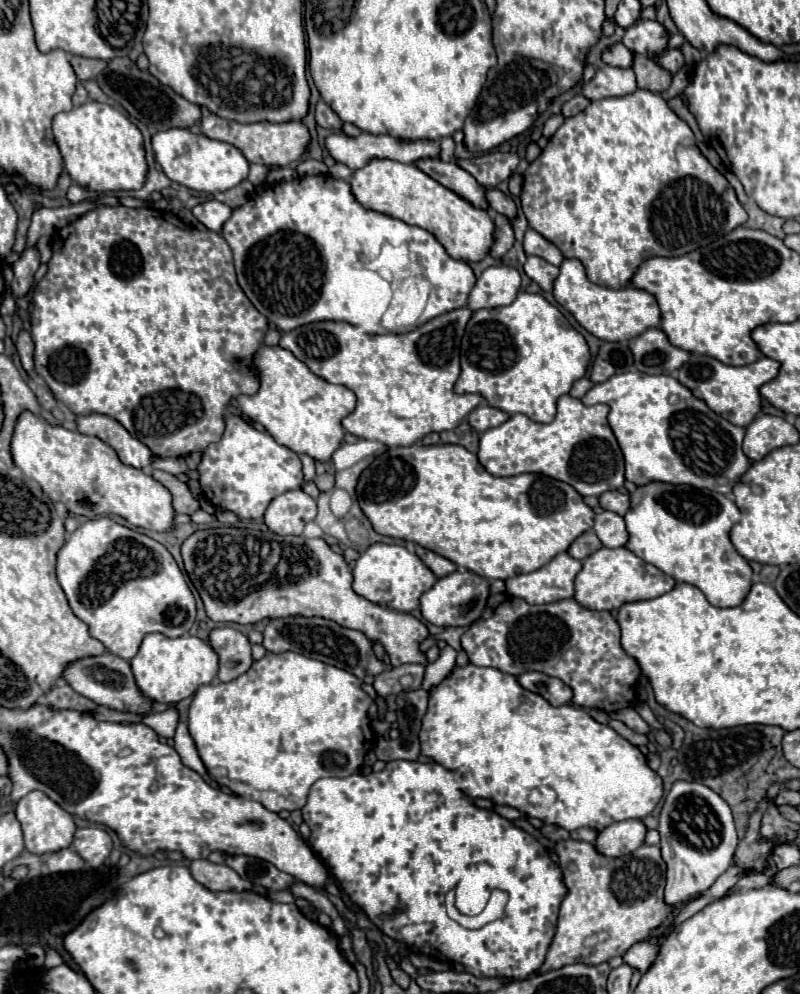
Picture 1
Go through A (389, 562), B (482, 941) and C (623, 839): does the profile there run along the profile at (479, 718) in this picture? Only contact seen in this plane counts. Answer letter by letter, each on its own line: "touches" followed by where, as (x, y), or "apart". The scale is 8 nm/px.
A: apart
B: touches (460, 777)
C: touches (618, 821)

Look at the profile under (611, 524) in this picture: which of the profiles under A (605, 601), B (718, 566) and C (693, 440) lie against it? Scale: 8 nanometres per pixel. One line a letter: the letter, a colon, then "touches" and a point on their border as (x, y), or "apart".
A: touches (614, 547)
B: touches (627, 531)
C: apart

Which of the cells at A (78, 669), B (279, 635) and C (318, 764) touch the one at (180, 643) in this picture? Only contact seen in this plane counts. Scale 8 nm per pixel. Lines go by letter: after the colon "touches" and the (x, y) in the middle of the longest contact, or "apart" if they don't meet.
A: touches (137, 685)
B: apart
C: touches (203, 685)

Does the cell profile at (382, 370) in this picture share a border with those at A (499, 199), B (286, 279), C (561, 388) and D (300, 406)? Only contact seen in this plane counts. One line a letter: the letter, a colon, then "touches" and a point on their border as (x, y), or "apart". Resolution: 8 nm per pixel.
A: apart
B: touches (376, 333)
C: touches (460, 365)
D: touches (325, 381)

